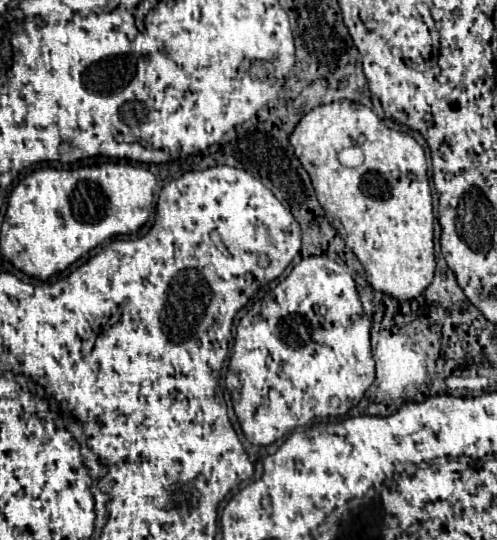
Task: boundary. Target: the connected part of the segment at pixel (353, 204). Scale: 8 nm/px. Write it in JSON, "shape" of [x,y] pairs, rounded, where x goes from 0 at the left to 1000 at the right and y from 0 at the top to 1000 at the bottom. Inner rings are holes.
{"shape":[[[680,185],[632,200],[584,248],[596,293],[628,330],[640,374],[648,378],[660,407],[680,404],[696,430],[696,456],[728,485],[740,522],[753,537],[785,544],[797,556],[841,552],[869,522],[877,500],[873,474],[873,393],[869,393],[869,352],[863,341],[861,300],[849,270],[817,244],[785,241],[765,219],[736,196],[704,185]],[[700,270],[724,270],[732,278],[732,307],[692,311],[680,300],[680,281]]]}

